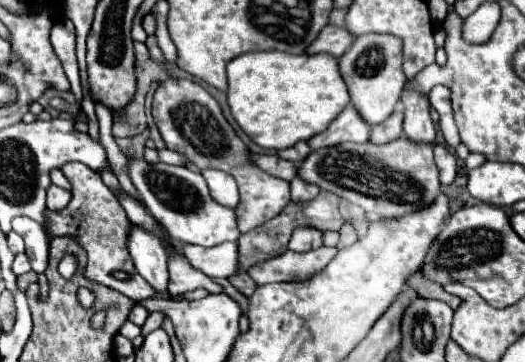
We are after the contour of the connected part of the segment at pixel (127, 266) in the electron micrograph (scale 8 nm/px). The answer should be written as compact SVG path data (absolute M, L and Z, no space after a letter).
M69 163L63 169L63 175L71 181L71 203L61 213L51 213L49 217L49 233L55 237L75 237L89 255L85 277L91 281L97 281L105 287L111 287L123 295L127 295L133 301L141 301L147 297L153 297L153 287L147 285L147 281L135 271L133 259L129 257L127 249L127 237L131 229L131 221L125 217L125 211L121 209L121 203L117 201L115 193L101 181L99 173L93 173L87 165L81 163Z

